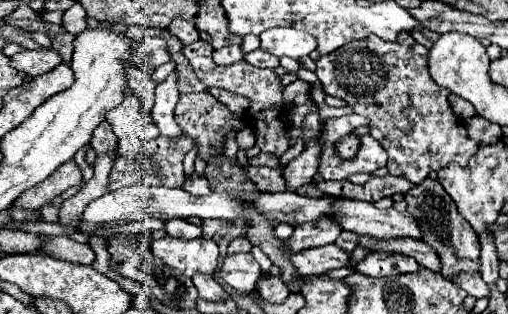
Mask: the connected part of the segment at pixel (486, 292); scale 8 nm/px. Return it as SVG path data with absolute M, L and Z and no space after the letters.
M464 274L464 276L458 278L458 284L460 284L470 296L474 296L474 298L490 298L490 296L492 296L492 288L484 284L484 280L480 278L480 274L478 274L478 276L468 276L468 274Z

